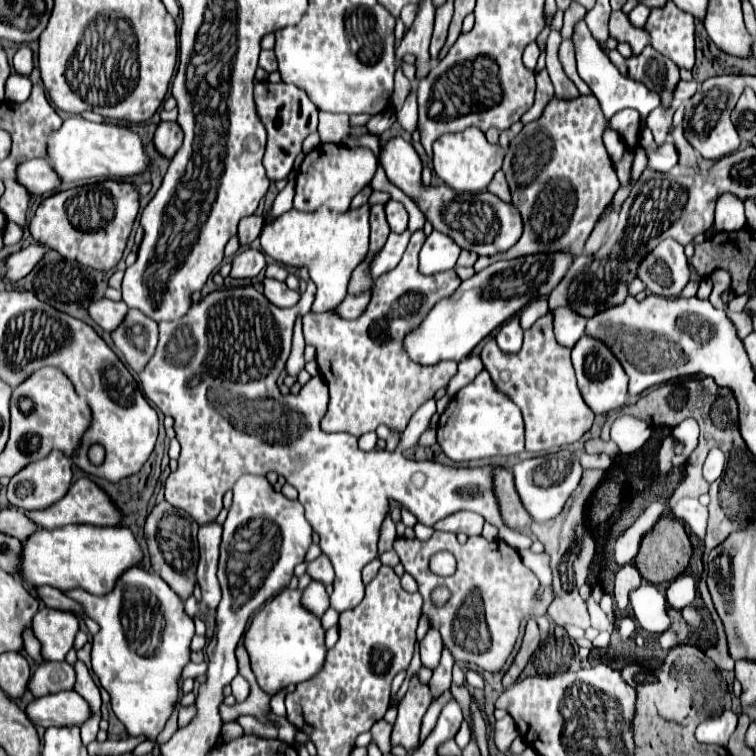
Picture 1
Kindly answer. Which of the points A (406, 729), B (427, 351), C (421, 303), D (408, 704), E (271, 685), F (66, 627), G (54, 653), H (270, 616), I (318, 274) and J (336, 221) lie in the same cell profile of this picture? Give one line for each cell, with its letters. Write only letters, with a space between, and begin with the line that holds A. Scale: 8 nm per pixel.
A D
B
C
E H
F G
I J

